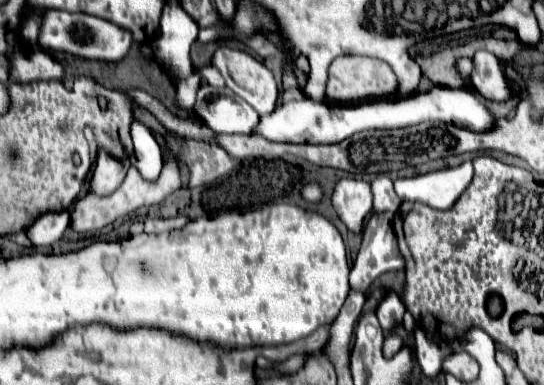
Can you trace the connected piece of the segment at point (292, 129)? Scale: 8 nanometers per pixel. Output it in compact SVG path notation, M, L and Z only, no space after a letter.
M432 87L426 93L416 93L414 97L404 99L376 99L368 103L358 105L332 105L332 103L316 103L312 99L302 101L290 101L282 107L276 107L272 113L262 115L258 125L250 135L260 135L268 141L282 141L282 143L340 143L340 139L348 139L348 135L354 135L356 131L366 129L398 129L398 127L410 127L422 121L444 121L452 123L462 129L470 131L490 131L496 123L496 117L486 109L486 105L470 91L466 89L450 89L450 87Z

